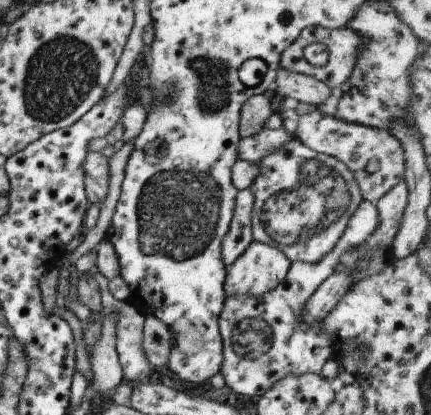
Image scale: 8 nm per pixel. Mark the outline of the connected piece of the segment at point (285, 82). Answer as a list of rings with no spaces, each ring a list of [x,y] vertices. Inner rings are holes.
[[[279,67],[275,93],[281,98],[293,98],[299,103],[319,106],[330,95],[330,88],[315,77]]]

